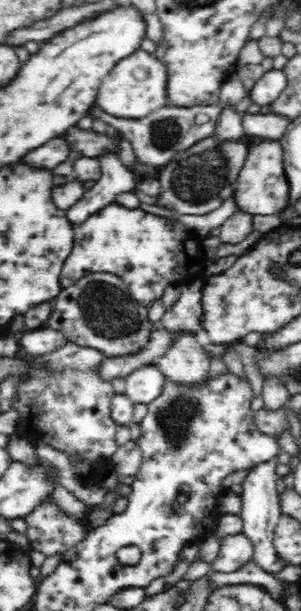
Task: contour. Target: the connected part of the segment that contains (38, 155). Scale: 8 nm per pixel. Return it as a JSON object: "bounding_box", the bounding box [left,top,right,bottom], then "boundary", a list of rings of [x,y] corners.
{"bounding_box":[19,137,70,172],"boundary":[[[53,137],[22,156],[19,163],[29,169],[51,172],[55,165],[59,164],[59,161],[62,161],[70,152],[70,148],[62,138]]]}

